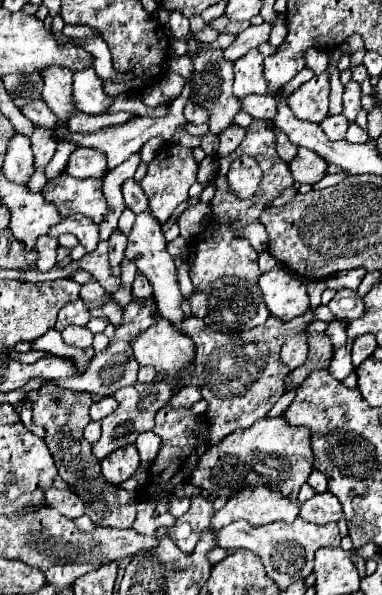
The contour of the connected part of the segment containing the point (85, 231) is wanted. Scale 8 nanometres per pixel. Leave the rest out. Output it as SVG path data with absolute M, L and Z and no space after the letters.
M66 216L60 220L60 224L56 224L56 228L52 228L50 236L62 236L62 234L74 234L82 246L86 246L88 252L92 252L98 244L98 224L88 220L86 216Z

